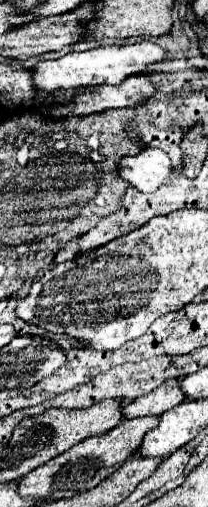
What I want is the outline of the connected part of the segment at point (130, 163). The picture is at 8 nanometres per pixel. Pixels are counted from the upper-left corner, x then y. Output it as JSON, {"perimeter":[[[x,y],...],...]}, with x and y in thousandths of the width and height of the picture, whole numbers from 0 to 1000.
{"perimeter":[[[692,290],[663,306],[587,310],[567,345],[683,381],[740,381],[827,345],[817,310],[779,294]]]}

